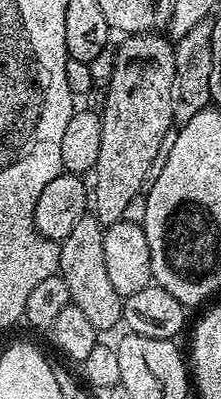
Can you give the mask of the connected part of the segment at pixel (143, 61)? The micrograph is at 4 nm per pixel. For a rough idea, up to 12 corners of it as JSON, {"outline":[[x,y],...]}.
{"outline":[[127,34],[105,92],[93,214],[122,220],[173,128],[175,45]]}

